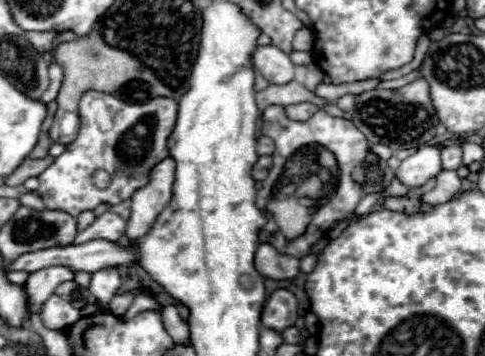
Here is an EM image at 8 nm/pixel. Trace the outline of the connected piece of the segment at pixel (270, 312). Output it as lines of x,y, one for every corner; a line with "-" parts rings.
277,289
265,303
261,325
281,333
283,329
291,327
295,323
295,319
297,319
297,299
295,299
295,295
287,289

